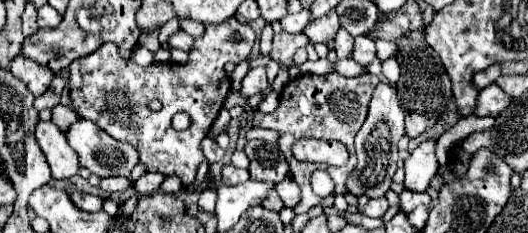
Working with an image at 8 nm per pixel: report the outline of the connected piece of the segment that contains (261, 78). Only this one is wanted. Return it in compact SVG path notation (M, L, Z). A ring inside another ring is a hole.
M254 67L248 71L248 75L242 81L242 93L244 95L256 95L256 93L264 93L268 89L268 75L266 75L266 67Z

